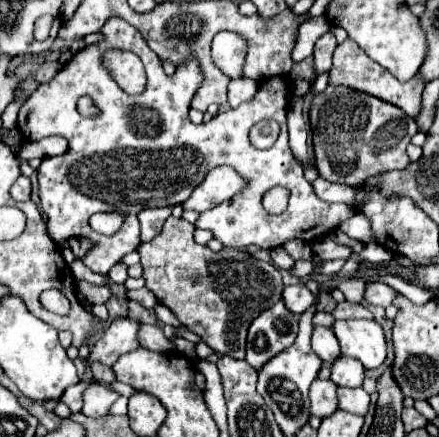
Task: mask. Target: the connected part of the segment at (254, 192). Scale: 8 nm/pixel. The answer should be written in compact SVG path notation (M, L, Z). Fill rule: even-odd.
M111 17L111 19L107 19L107 23L101 27L99 33L105 35L107 39L93 43L93 45L85 45L79 53L75 53L73 59L55 75L55 79L51 79L49 83L41 83L37 87L37 91L25 101L25 105L19 111L19 131L29 131L27 137L43 139L47 135L61 135L69 141L69 147L61 157L45 157L41 161L41 165L37 169L37 173L39 173L39 197L41 197L43 213L47 217L47 231L49 231L49 237L53 241L63 241L67 237L87 237L93 243L93 247L85 253L85 257L81 257L83 265L89 267L93 273L107 275L109 269L123 255L135 251L141 245L141 237L139 237L141 229L139 229L139 221L135 217L137 211L149 209L149 207L183 203L185 199L189 199L193 189L205 179L205 175L213 167L219 167L219 165L235 167L235 171L239 171L239 175L243 175L243 179L247 179L247 187L243 191L239 191L239 195L233 195L231 199L227 199L227 221L231 221L231 223L243 221L243 227L217 227L217 233L213 233L213 237L217 241L221 241L225 247L245 249L249 245L257 245L263 251L271 251L289 239L301 239L301 241L317 239L317 237L333 231L343 219L355 215L355 209L349 205L321 201L313 193L313 187L303 177L301 165L293 159L289 143L287 143L289 91L286 83L281 81L282 76L277 76L277 81L269 79L269 81L261 83L259 93L251 101L241 103L237 109L221 111L211 121L201 123L201 125L193 125L188 116L190 103L191 99L195 97L195 91L199 89L199 83L203 81L203 71L201 71L195 57L188 57L175 69L175 73L169 76L163 71L161 61L155 55L155 51L149 49L149 45L139 35L139 31L135 31L135 27L131 27L127 21ZM107 49L131 51L143 61L145 75L147 75L147 83L145 83L143 93L137 93L137 95L125 93L117 85L117 81L107 73L107 67L103 65L103 59L101 59ZM79 97L91 97L99 115L89 115L89 117L81 115L77 109ZM267 119L275 119L281 127L281 133L279 133L279 139L275 141L275 145L271 149L261 151L249 143L249 129L255 123L267 121ZM275 185L287 187L291 191L289 207L281 215L269 215L261 205L263 193ZM133 195L149 195L149 199L131 201ZM97 211L125 211L125 213L129 213L129 217L125 219L123 227L115 235L105 237L105 235L93 233L89 227L89 217Z

